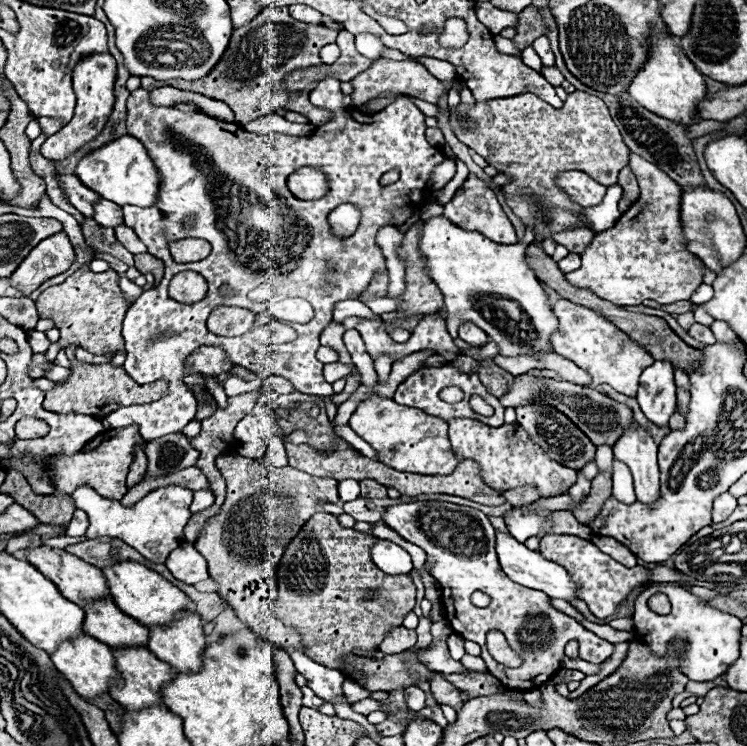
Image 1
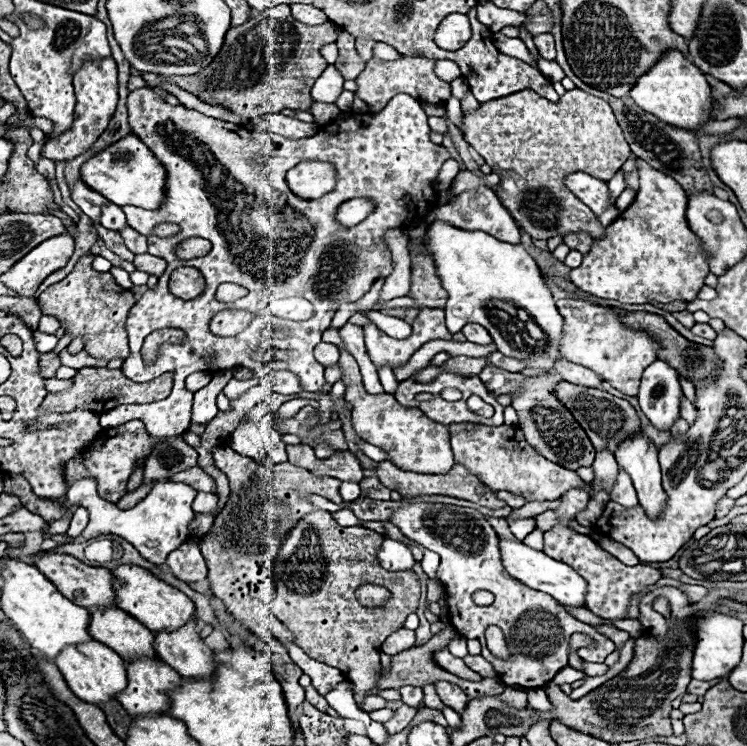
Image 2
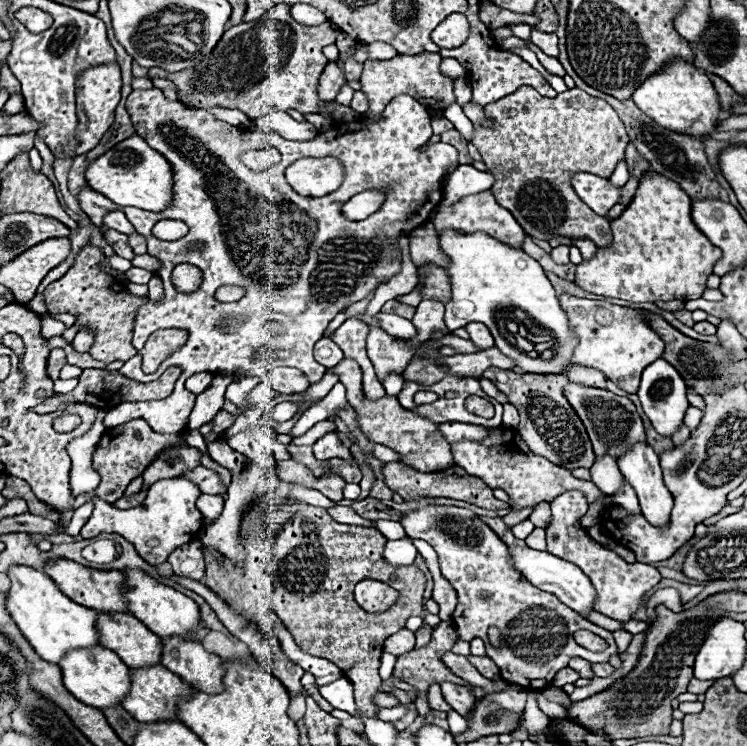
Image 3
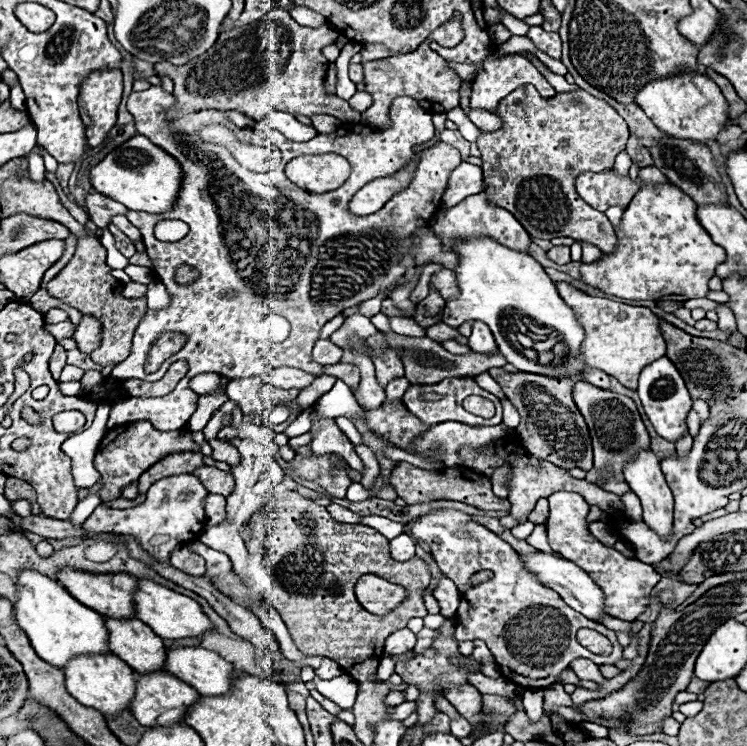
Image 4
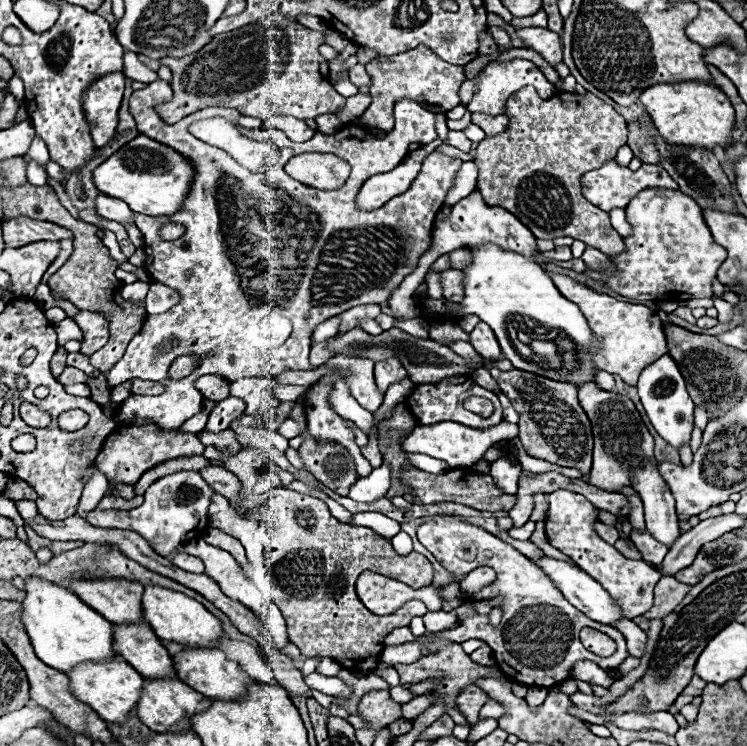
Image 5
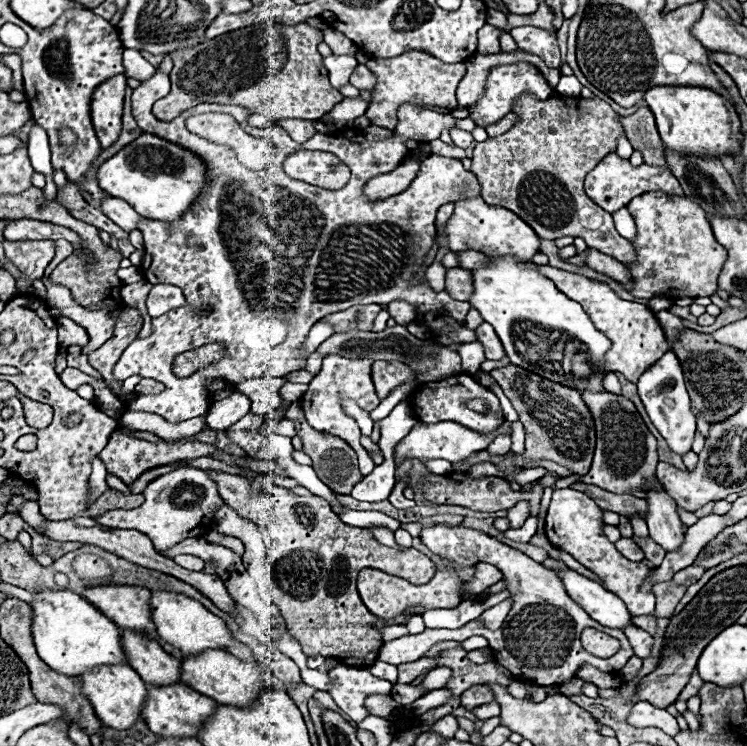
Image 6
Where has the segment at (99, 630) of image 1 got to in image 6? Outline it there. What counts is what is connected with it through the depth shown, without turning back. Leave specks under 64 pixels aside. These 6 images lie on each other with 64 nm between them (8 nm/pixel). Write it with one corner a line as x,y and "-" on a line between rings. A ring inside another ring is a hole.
122,630
122,644
128,654
130,666
142,676
146,684
170,686
180,682
182,660
162,650
156,640
134,630

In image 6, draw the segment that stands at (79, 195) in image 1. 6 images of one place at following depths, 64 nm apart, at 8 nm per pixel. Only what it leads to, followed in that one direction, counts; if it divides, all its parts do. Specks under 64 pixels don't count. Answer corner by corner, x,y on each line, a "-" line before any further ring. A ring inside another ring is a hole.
106,198
102,202
102,212
110,220
114,220
120,228
124,228
126,232
132,232
136,228
136,224
140,222
140,218
142,218
128,202
124,202
120,198

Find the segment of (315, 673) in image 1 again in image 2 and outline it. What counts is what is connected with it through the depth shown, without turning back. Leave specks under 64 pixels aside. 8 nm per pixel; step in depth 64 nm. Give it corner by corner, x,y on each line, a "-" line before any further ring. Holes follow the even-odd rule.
284,642
290,658
294,660
294,664
298,664
302,668
304,674
308,674
312,678
312,686
324,696
328,690
332,690
338,682
344,680
344,674
338,668
332,668
324,662
312,660
308,654
304,654
294,642

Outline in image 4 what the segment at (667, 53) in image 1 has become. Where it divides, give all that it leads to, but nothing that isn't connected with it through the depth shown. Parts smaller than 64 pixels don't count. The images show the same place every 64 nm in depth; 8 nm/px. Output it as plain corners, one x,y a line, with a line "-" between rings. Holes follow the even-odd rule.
682,72
666,80
654,80
636,94
636,104
652,118
652,122
666,136
680,140
694,140
702,144
716,140
716,136
726,128
730,120
728,102
724,94
708,76
702,74

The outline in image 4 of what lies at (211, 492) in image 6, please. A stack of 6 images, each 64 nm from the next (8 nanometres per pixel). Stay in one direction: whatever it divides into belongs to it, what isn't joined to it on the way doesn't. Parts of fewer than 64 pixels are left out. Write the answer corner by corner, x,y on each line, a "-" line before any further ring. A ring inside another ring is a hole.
194,474
168,476
150,486
146,500
140,506
134,506
130,510
114,510
98,506
92,512
92,516
88,516
88,520
84,522
84,528
90,532
120,532
134,536
140,544
144,544
144,550
150,552
156,560
168,562
170,552
196,540
204,532
206,526
204,498
208,494
210,492

